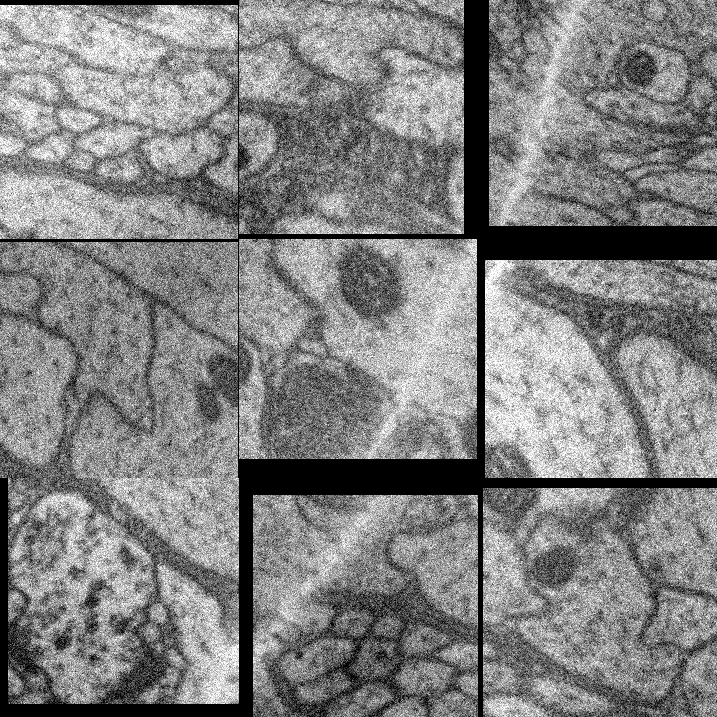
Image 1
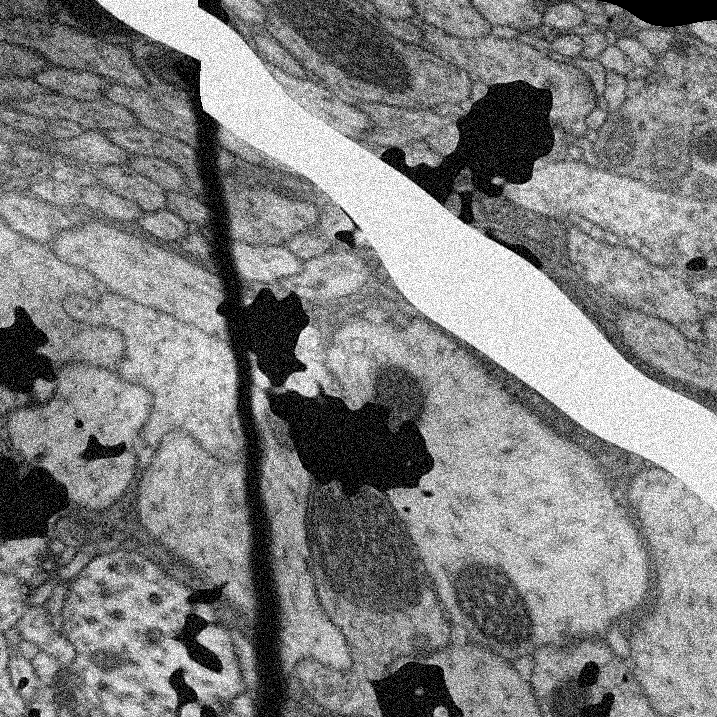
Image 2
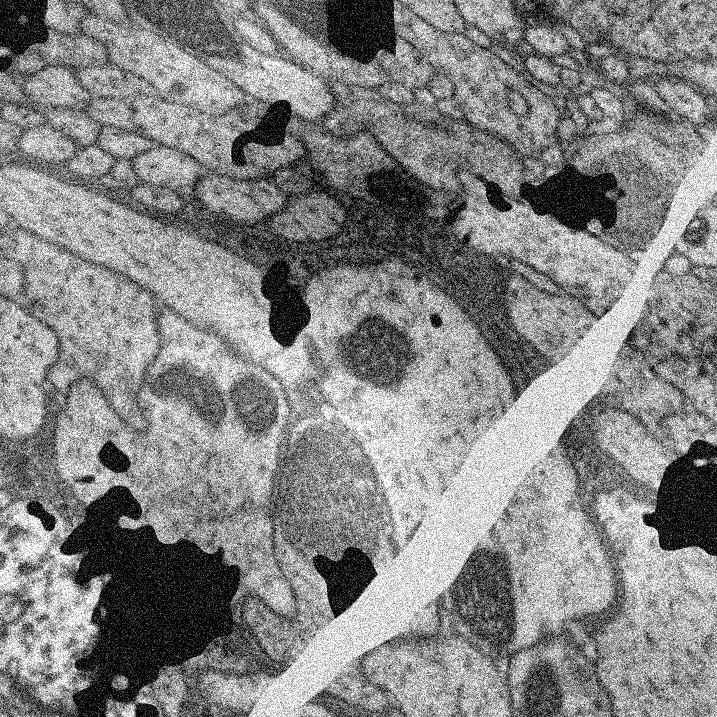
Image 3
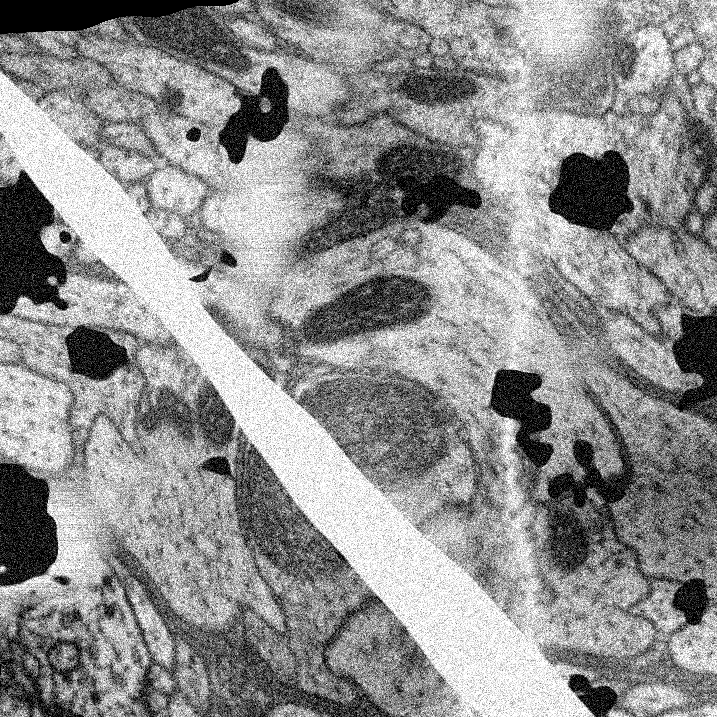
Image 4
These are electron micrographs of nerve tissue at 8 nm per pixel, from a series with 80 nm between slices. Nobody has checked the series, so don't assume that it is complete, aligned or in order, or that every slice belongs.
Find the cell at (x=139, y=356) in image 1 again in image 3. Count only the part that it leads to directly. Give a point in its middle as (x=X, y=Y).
(x=105, y=322)

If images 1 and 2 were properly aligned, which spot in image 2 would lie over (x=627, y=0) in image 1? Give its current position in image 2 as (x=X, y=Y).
(x=693, y=74)

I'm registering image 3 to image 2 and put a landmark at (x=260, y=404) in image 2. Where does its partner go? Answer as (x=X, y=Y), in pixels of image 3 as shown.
(x=227, y=387)

